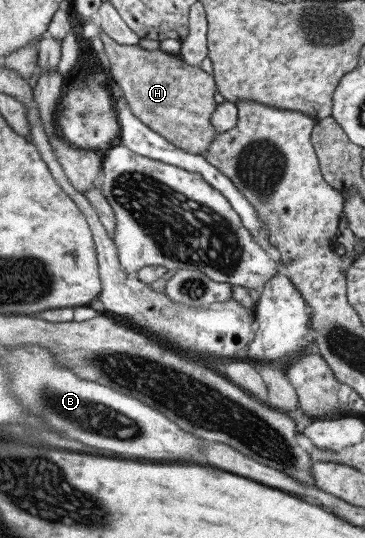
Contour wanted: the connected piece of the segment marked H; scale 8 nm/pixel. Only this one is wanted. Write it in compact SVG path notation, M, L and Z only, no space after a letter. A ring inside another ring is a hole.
M104 33L100 34L100 38L103 43L104 55L102 57L105 61L105 72L108 72L108 75L120 87L131 114L174 147L192 155L203 155L216 135L209 120L216 105L212 98L215 91L213 76L208 75L198 66L186 65L178 54L166 54L159 49L146 50L138 44L120 46Z

